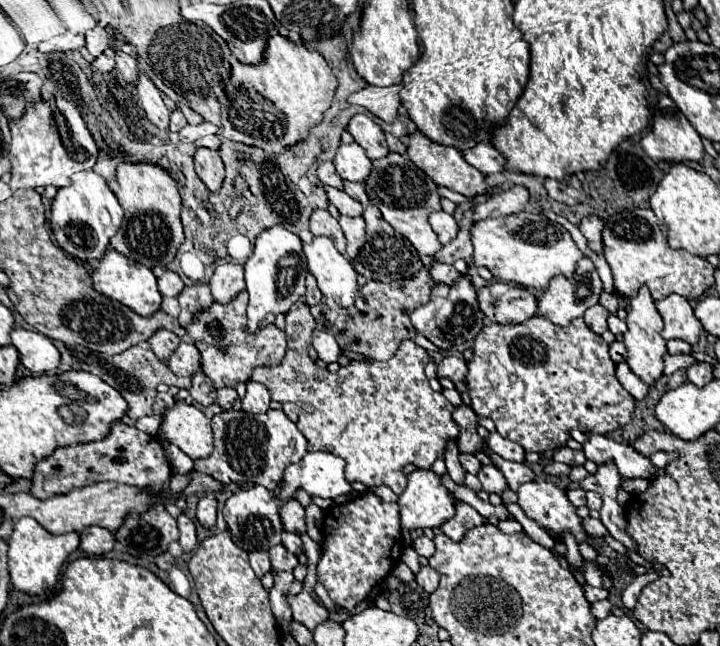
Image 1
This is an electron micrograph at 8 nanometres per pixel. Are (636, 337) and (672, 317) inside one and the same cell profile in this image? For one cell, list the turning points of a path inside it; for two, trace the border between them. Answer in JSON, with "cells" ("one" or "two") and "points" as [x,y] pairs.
{"cells":"two","points":[[655,301],[655,308],[659,311],[660,317],[663,319],[663,330],[661,330],[660,333],[666,341]]}

